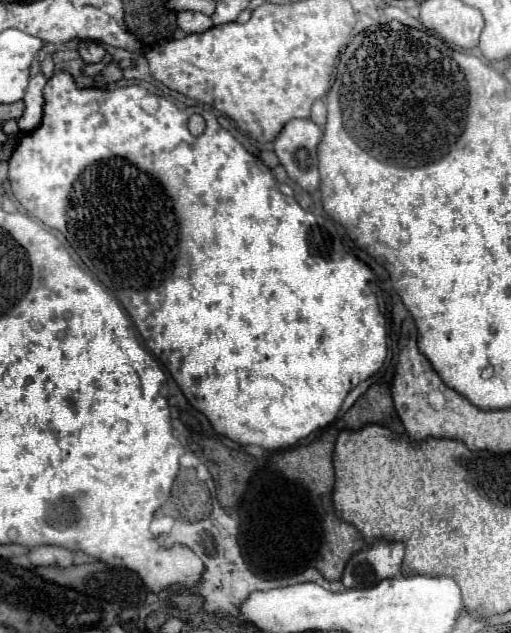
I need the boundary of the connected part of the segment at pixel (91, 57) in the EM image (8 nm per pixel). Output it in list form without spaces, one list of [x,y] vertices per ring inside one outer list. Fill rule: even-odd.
[[[81,41],[77,51],[79,51],[79,55],[83,57],[83,61],[87,61],[87,63],[97,63],[97,61],[101,61],[103,55],[105,55],[105,49],[103,49],[101,43],[87,43],[87,41]]]

